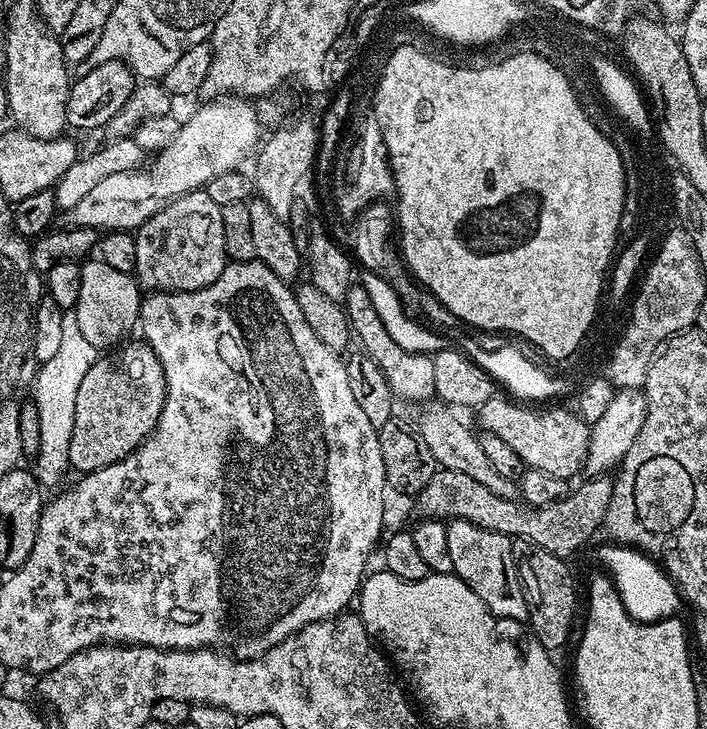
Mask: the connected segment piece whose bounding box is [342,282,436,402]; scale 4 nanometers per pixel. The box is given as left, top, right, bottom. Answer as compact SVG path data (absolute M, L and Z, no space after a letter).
M353 283L352 289L346 294L342 303L355 339L357 341L360 339L359 347L378 362L382 374L386 374L390 382L393 393L399 399L401 396L404 400L431 401L436 395L432 356L426 353L411 353L409 350L402 349L393 338L390 338L389 331L386 330L381 319L378 318L377 311L374 310L373 300L366 294L361 283Z

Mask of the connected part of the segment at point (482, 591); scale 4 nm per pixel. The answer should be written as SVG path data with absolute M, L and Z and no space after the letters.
M453 520L448 524L446 543L450 549L452 572L462 582L466 582L466 586L470 586L470 590L474 590L478 598L482 598L493 616L501 621L527 621L528 603L520 581L520 568L516 565L513 537L482 530L482 526L474 526L474 522Z

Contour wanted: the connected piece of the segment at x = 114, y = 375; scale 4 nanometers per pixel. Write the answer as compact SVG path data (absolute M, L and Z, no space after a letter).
M121 343L105 351L94 362L94 366L86 370L86 378L82 378L82 386L78 386L78 399L74 401L74 434L70 434L68 459L69 465L73 469L77 468L77 473L97 472L100 468L124 460L158 426L158 418L166 402L166 378L162 370L162 362L158 362L149 344L128 343Z

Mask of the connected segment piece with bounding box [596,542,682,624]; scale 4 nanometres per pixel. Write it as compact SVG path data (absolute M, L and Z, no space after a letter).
M607 542L597 550L596 556L604 563L603 571L612 577L618 594L622 598L622 606L635 620L643 624L653 624L659 620L671 620L682 605L682 597L676 583L667 572L638 548L630 548L626 544Z

